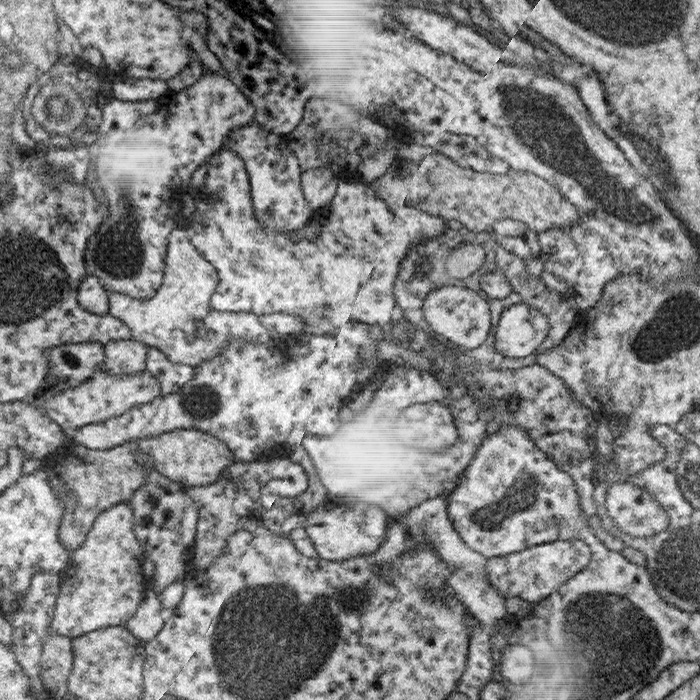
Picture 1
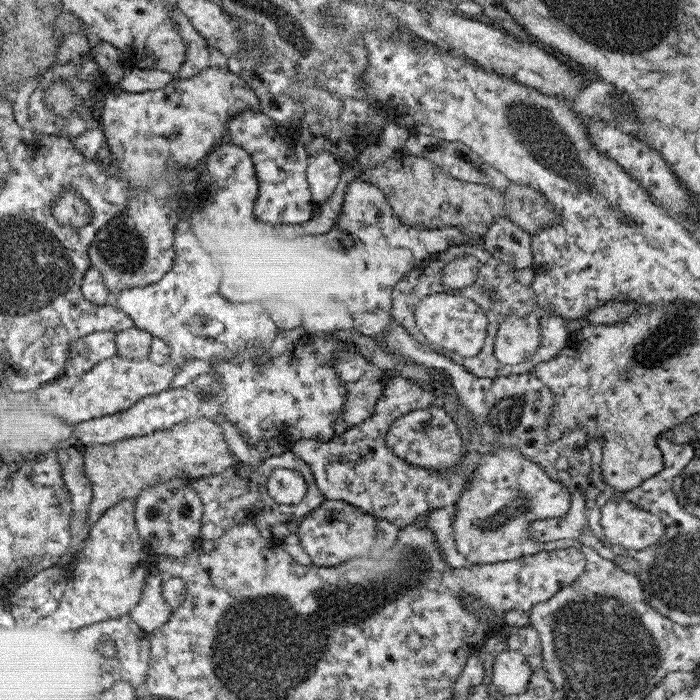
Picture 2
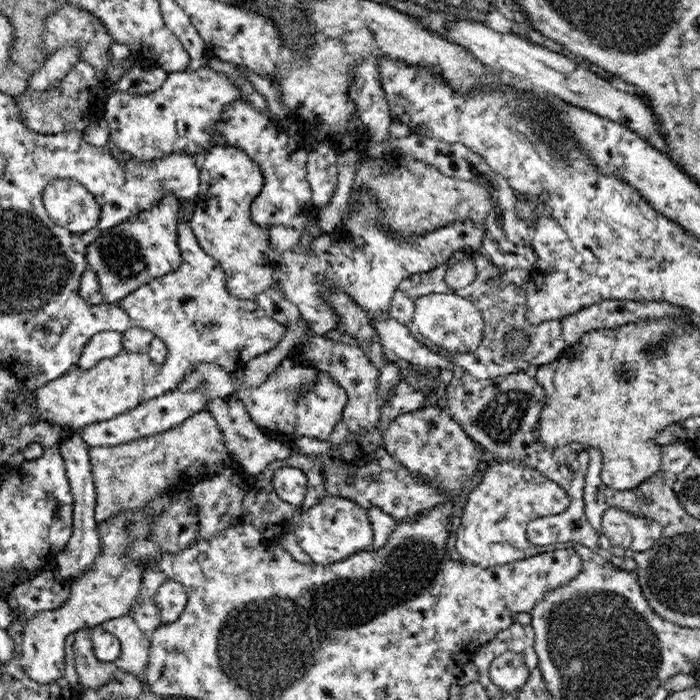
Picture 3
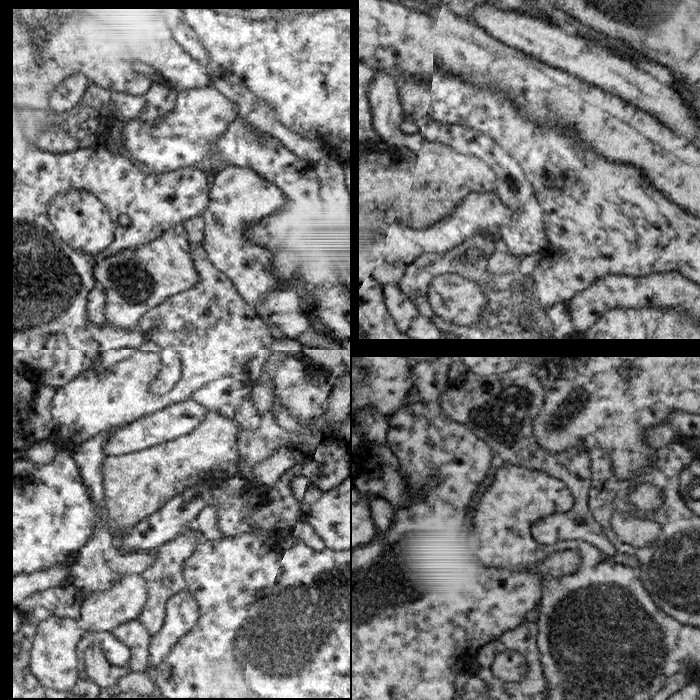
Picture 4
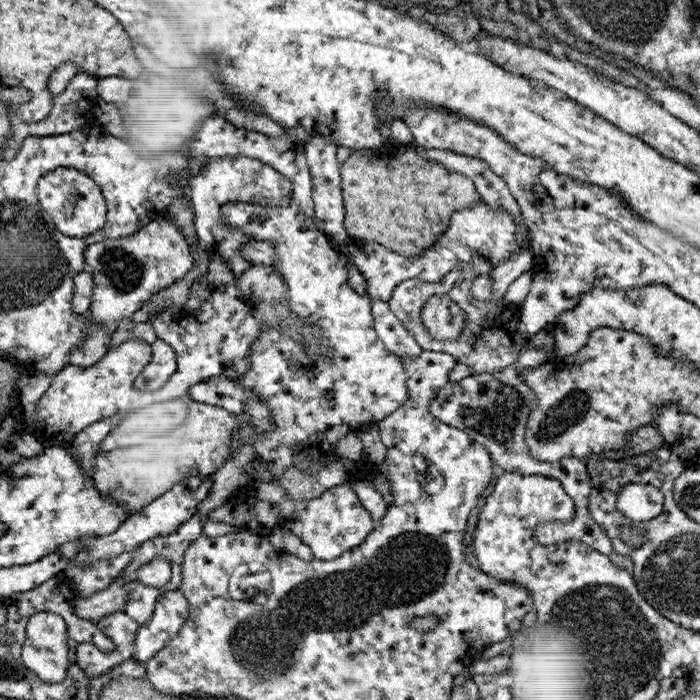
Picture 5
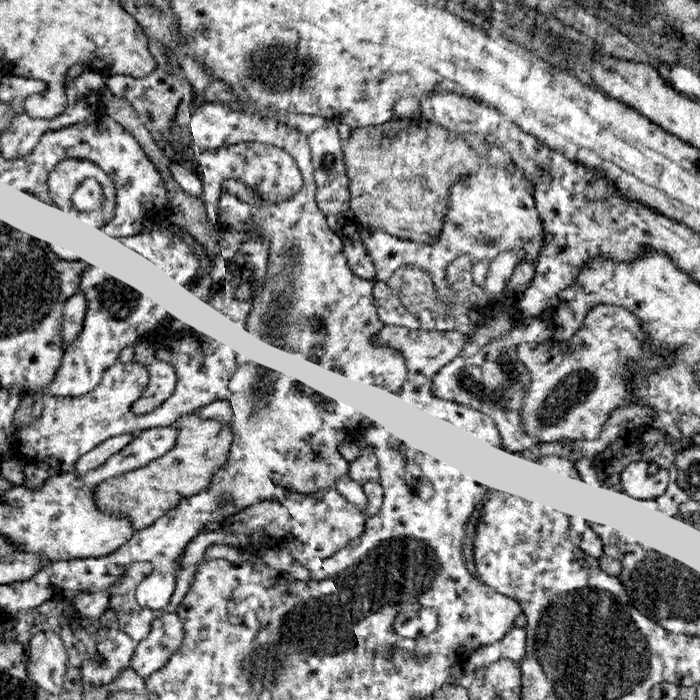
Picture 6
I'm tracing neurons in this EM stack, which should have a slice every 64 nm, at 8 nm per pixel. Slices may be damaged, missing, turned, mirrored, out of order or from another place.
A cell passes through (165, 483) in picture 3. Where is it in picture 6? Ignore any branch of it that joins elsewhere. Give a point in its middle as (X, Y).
(144, 495)

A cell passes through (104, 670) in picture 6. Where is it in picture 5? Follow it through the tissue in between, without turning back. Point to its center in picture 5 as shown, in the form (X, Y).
(122, 630)

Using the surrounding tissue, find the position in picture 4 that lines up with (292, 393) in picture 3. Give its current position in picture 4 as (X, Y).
(302, 399)

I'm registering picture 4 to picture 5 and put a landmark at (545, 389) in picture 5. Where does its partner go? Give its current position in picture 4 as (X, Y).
(549, 386)

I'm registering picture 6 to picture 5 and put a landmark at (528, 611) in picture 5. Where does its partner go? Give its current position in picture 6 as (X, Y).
(519, 614)

